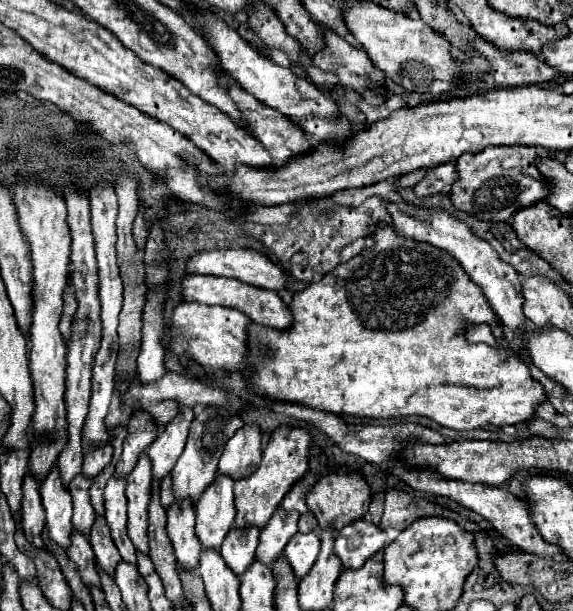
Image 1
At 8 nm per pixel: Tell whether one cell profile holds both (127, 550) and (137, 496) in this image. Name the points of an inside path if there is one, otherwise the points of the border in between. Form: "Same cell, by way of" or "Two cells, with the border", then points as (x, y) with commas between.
Two cells, with the border (126, 477), (127, 533), (137, 551)

